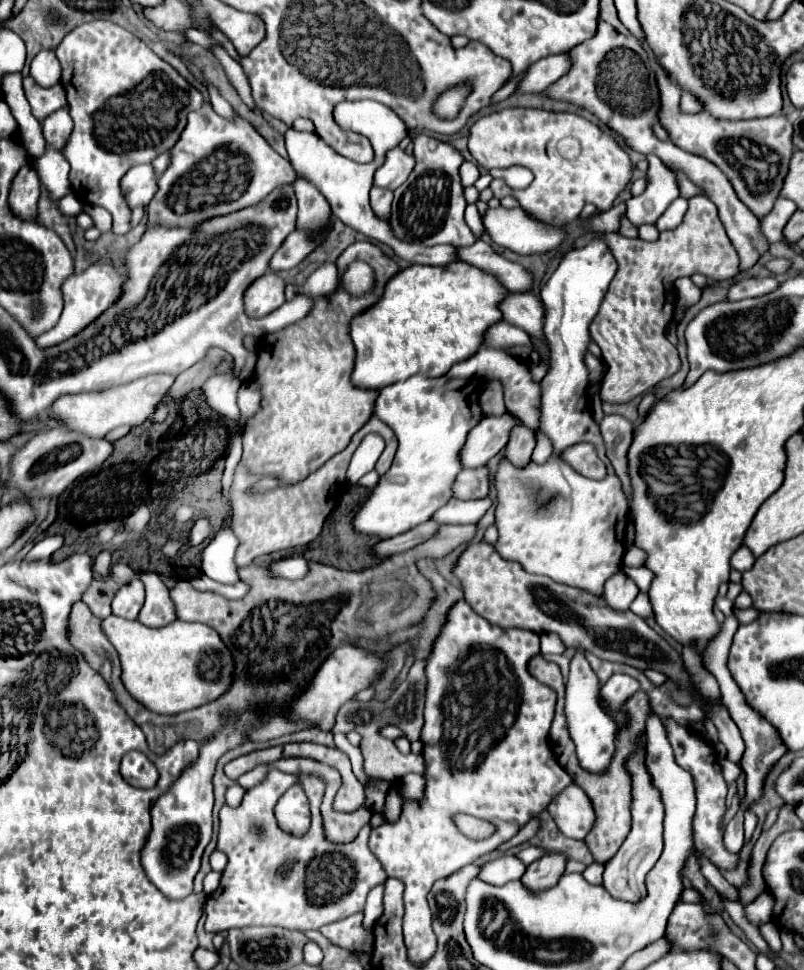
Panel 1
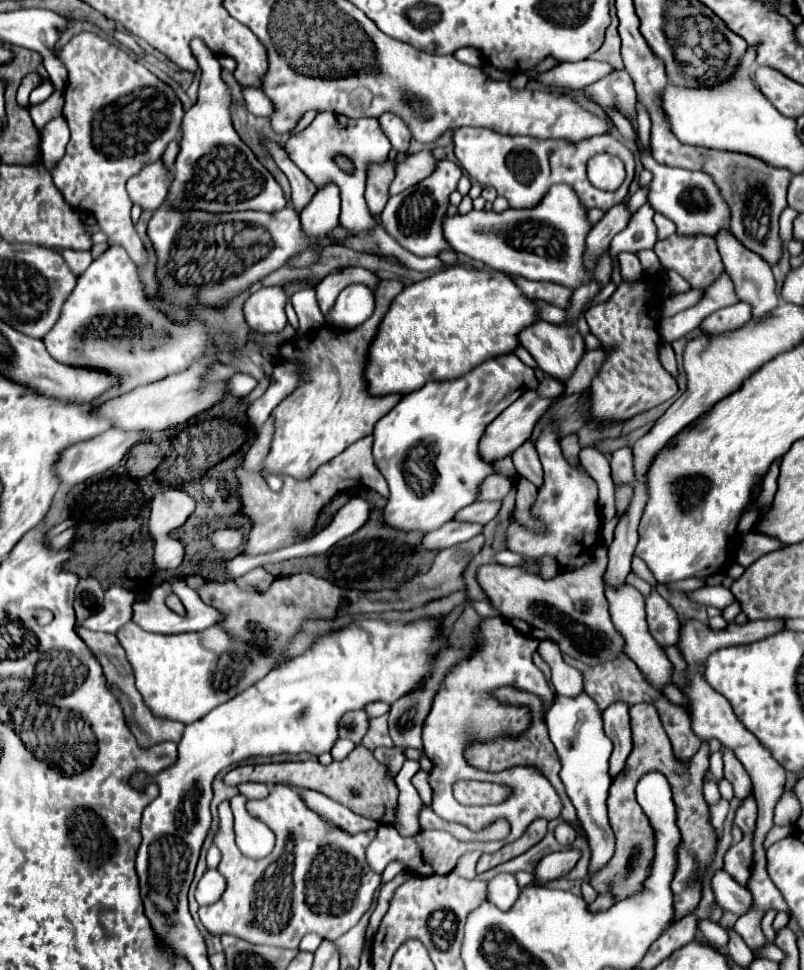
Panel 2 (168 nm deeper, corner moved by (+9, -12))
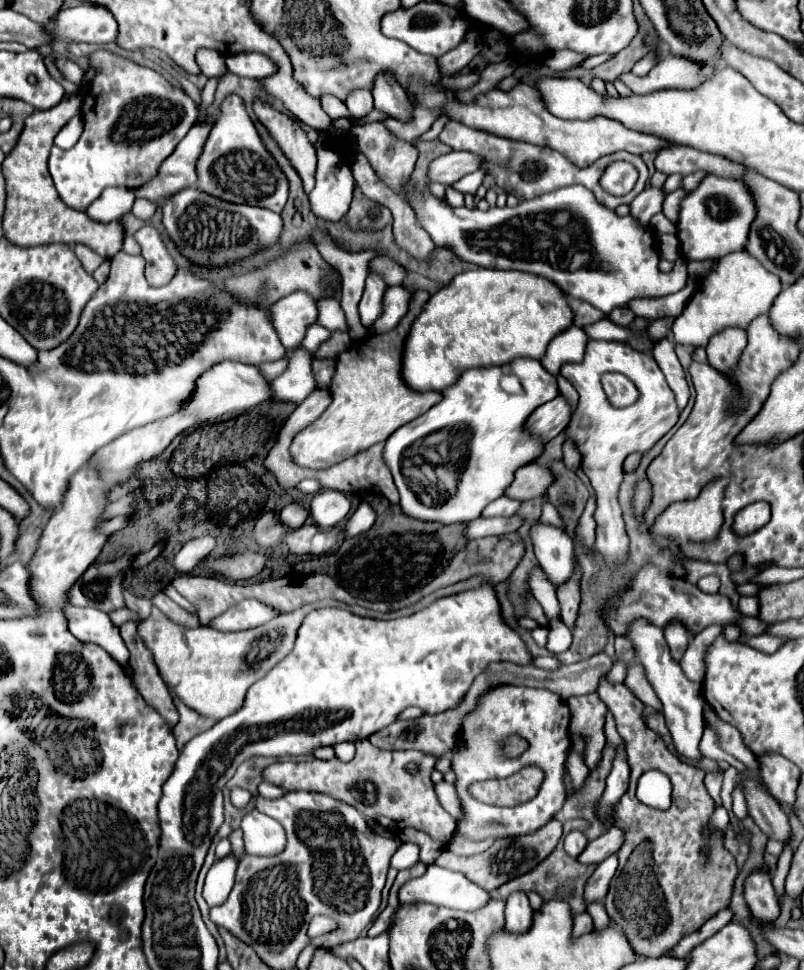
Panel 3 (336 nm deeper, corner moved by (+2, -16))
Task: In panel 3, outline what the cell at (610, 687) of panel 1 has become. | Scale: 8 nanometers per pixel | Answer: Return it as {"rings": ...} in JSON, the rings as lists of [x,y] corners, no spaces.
{"rings":[[[624,742],[616,748],[616,756],[612,762],[612,772],[606,780],[606,790],[604,796],[598,804],[598,816],[604,820],[606,814],[612,814],[612,806],[620,800],[620,796],[626,792],[628,788],[628,778],[630,778],[630,766],[626,760],[626,746]]]}

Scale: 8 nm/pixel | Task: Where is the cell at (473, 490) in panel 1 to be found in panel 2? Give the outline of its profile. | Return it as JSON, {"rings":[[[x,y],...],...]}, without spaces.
{"rings":[[[493,474],[481,484],[481,494],[479,500],[503,500],[507,492],[513,488],[513,480],[517,480],[519,474],[515,476],[503,476],[503,474]]]}

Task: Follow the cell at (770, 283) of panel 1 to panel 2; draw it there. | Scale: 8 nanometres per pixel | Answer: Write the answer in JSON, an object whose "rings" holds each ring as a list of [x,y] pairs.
{"rings":[[[739,302],[735,306],[727,306],[727,308],[713,312],[709,318],[701,322],[701,330],[705,334],[719,336],[721,332],[727,332],[727,330],[739,330],[741,324],[747,324],[749,318],[751,318],[749,304]]]}

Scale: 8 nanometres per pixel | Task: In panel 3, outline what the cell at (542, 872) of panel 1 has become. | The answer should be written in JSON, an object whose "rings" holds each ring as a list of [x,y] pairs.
{"rings":[[[612,826],[604,836],[588,842],[584,852],[576,860],[580,864],[600,864],[604,858],[608,858],[622,846],[622,840],[624,840],[624,832],[620,832],[620,828],[616,828],[616,826]]]}

